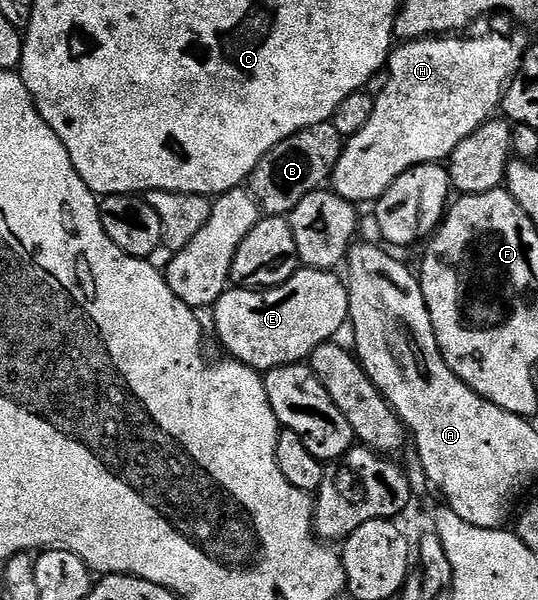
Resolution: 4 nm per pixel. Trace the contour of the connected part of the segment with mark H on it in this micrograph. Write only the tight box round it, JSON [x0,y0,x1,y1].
[329,33,521,203]

